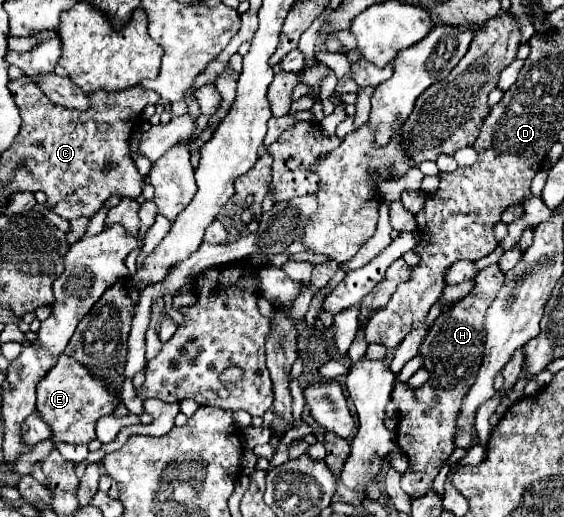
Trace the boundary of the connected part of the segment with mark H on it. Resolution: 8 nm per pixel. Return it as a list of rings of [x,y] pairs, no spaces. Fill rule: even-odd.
[[[499,266],[483,268],[475,276],[473,290],[463,300],[455,302],[449,312],[443,312],[429,328],[419,354],[423,354],[425,368],[431,376],[429,380],[437,388],[439,404],[435,408],[421,406],[421,402],[413,394],[415,390],[411,390],[407,382],[397,382],[395,390],[391,392],[391,400],[397,404],[399,410],[397,446],[409,458],[409,470],[401,476],[401,488],[413,498],[421,498],[425,496],[423,492],[431,490],[435,476],[455,450],[451,448],[451,436],[455,434],[455,416],[459,414],[459,404],[467,394],[467,388],[471,388],[471,380],[475,380],[479,356],[483,356],[483,316],[501,286],[503,272],[499,270]]]

